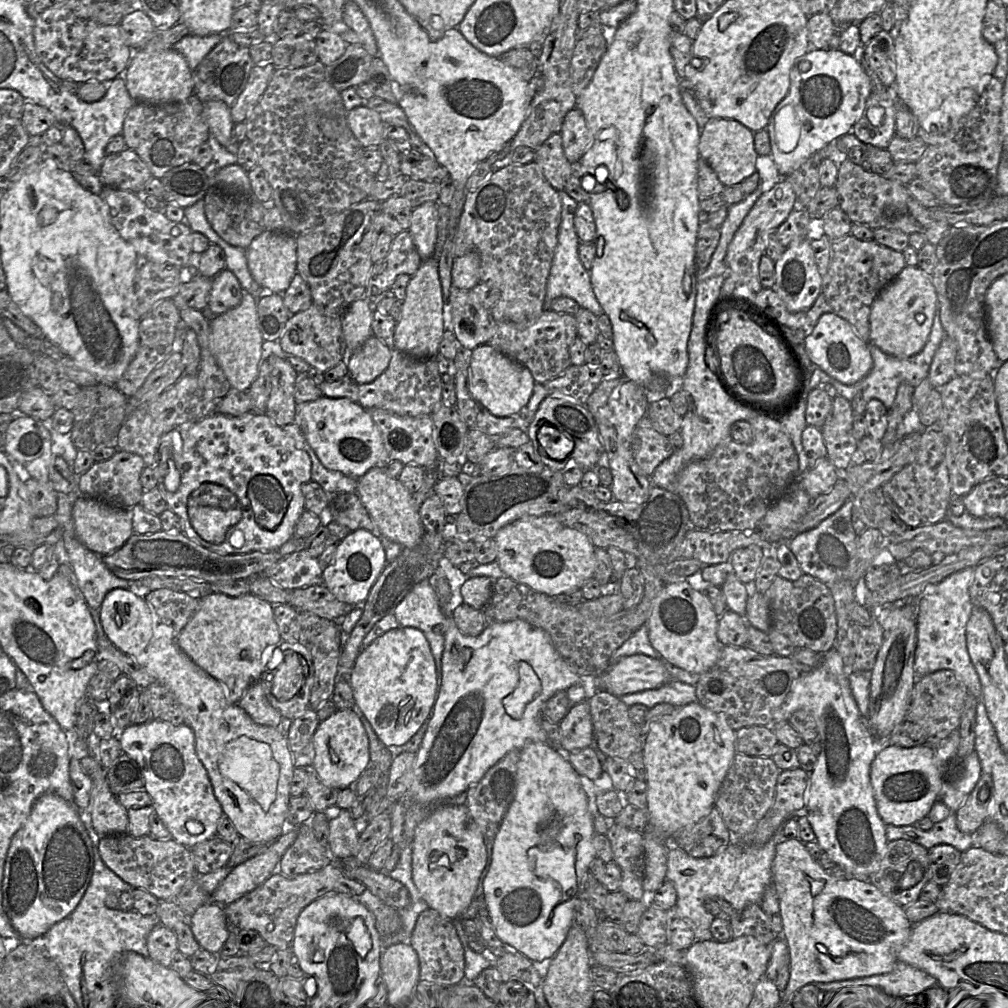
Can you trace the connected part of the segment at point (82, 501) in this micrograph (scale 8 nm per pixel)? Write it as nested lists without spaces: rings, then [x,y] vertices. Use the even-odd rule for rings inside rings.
[[[80,496],[72,510],[77,539],[91,551],[104,556],[122,547],[133,532],[130,509],[118,507],[103,501]]]

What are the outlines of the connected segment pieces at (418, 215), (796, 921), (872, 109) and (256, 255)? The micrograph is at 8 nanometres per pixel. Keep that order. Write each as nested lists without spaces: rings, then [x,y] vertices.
[[[427,201],[412,210],[411,232],[422,261],[431,258],[438,236],[438,203]]]
[[[798,838],[776,846],[772,873],[783,923],[782,937],[779,938],[785,940],[789,951],[789,985],[784,989],[784,996],[792,998],[792,991],[804,983],[826,984],[891,971],[897,961],[897,953],[908,940],[913,926],[902,906],[884,895],[868,879],[835,877],[827,873]]]
[[[895,81],[881,93],[871,93],[860,119],[853,125],[855,136],[865,144],[887,149],[896,131]]]
[[[264,231],[246,249],[248,268],[267,293],[283,294],[297,273],[296,236],[287,231]]]

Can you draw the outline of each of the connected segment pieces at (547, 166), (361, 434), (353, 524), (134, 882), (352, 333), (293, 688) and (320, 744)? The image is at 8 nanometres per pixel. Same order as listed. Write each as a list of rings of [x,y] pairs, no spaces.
[[[561,133],[552,134],[535,150],[535,154],[535,161],[549,184],[558,192],[565,190],[572,164],[564,154]]]
[[[320,398],[296,405],[295,421],[321,463],[330,470],[359,479],[381,464],[383,441],[369,411],[349,398]]]
[[[339,492],[329,494],[328,508],[331,512],[332,522],[346,526],[351,531],[364,529],[379,538],[381,537],[357,493]]]
[[[127,834],[102,836],[99,852],[105,865],[133,888],[143,889],[158,901],[174,900],[185,883],[195,876],[191,850],[173,839],[155,840],[150,836]]]
[[[360,298],[354,301],[342,316],[342,332],[350,351],[358,349],[373,335],[373,312],[369,302]]]
[[[292,650],[284,653],[285,657],[277,667],[271,682],[272,694],[280,702],[287,701],[296,695],[308,674],[306,658]]]
[[[353,708],[337,709],[321,721],[313,735],[314,758],[311,769],[328,787],[353,787],[369,765],[369,741],[362,721]]]

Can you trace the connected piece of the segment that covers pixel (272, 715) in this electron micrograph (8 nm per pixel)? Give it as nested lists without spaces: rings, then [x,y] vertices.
[[[260,681],[249,686],[237,704],[256,724],[276,727],[282,720],[280,712],[267,700]]]

